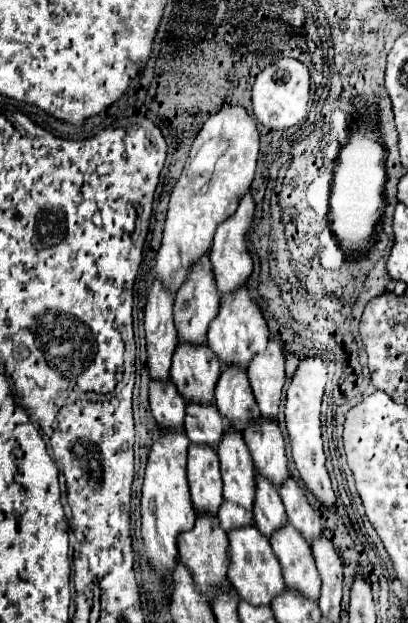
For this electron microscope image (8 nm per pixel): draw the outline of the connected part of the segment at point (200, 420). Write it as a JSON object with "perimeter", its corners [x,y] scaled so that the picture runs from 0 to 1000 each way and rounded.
{"perimeter":[[[458,652],[453,693],[468,709],[532,719],[547,703],[547,671],[527,652]]]}

